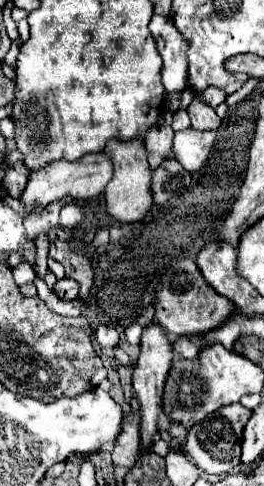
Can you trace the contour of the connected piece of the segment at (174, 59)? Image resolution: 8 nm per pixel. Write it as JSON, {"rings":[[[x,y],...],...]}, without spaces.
{"rings":[[[152,16],[150,32],[156,40],[156,48],[164,60],[162,66],[162,84],[166,94],[186,88],[188,82],[188,42],[178,34],[174,22],[166,16]]]}

